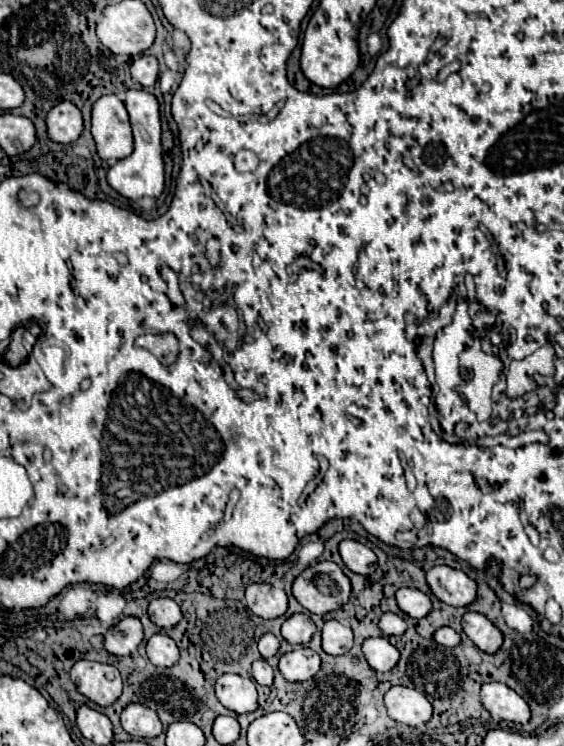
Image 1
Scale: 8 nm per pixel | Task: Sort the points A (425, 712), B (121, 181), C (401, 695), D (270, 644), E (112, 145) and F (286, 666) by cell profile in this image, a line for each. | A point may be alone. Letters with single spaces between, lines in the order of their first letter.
A C
B
D
E
F

